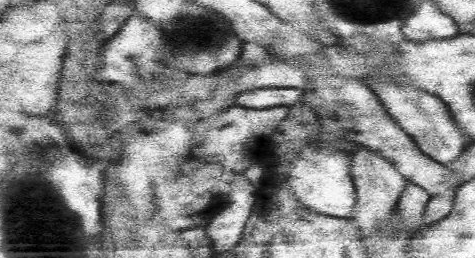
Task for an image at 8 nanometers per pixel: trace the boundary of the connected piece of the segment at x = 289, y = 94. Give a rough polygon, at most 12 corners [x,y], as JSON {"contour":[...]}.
{"contour":[[260,88],[242,92],[236,104],[248,108],[293,104],[300,88]]}

